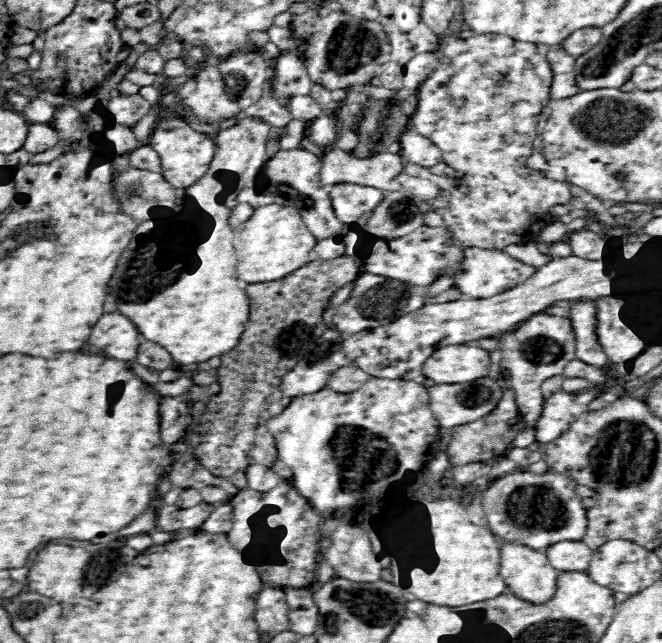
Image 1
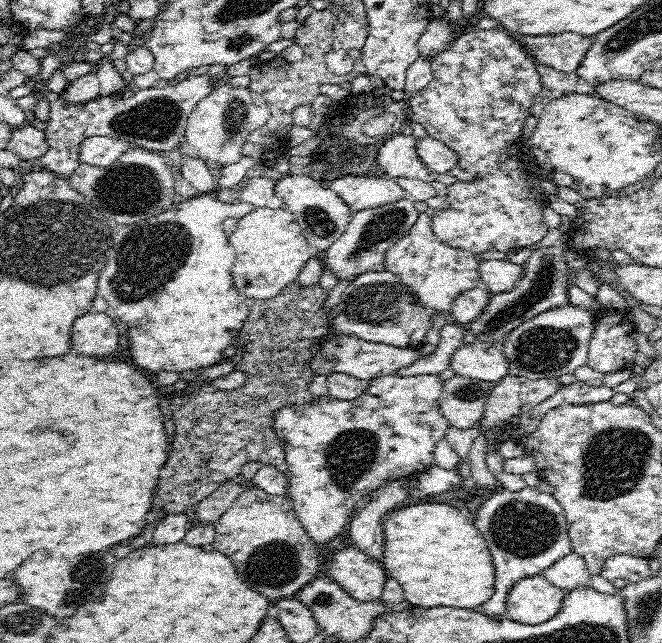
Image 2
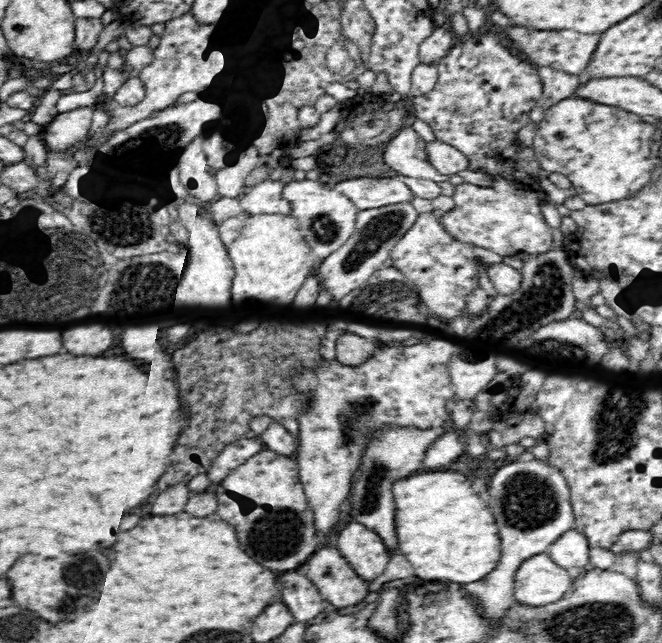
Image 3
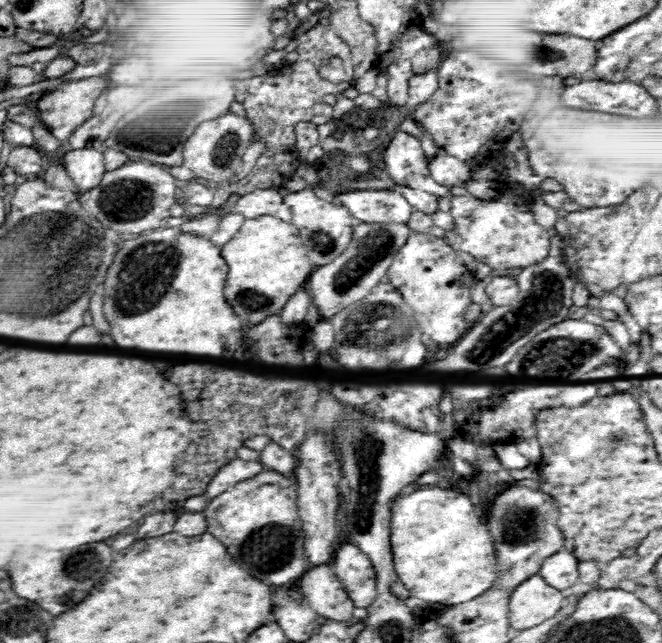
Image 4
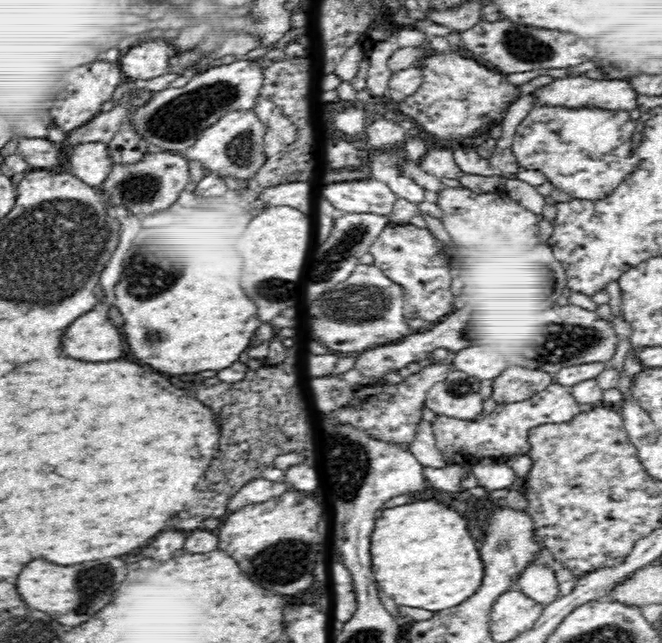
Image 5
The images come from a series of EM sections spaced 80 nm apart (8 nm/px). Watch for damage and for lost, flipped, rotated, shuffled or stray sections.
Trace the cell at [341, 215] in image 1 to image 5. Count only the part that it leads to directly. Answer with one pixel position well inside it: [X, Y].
[373, 197]

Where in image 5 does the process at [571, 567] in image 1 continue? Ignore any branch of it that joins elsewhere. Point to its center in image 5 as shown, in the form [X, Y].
[540, 582]

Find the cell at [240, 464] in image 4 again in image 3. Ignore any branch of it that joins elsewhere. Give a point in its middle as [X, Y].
[234, 454]

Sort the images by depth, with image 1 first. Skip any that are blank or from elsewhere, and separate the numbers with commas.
1, 2, 3, 4, 5

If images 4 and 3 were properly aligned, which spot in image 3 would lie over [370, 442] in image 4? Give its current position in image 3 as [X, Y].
[376, 431]

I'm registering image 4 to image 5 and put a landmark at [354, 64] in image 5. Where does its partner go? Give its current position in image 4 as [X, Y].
[377, 72]

